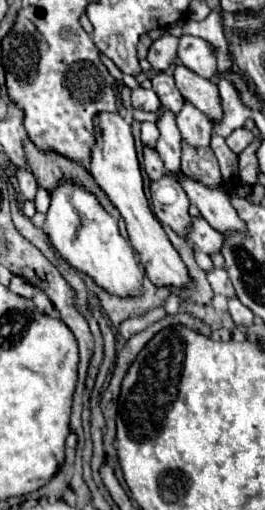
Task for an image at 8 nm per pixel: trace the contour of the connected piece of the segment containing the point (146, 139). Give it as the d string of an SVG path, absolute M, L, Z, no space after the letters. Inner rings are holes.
M143 122L141 124L141 142L147 148L155 148L155 144L157 144L157 126L153 122Z

